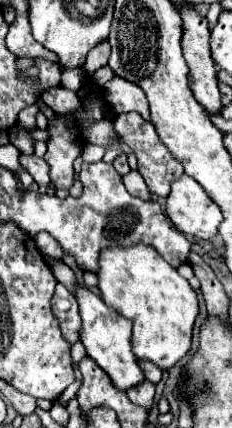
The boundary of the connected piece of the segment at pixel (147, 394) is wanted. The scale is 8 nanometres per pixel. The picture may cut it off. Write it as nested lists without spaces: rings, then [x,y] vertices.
[[[142,382],[140,386],[136,386],[136,388],[130,388],[128,392],[128,398],[136,404],[136,406],[142,406],[142,408],[146,408],[148,412],[150,412],[150,408],[152,408],[152,400],[154,400],[154,384],[152,382]]]

